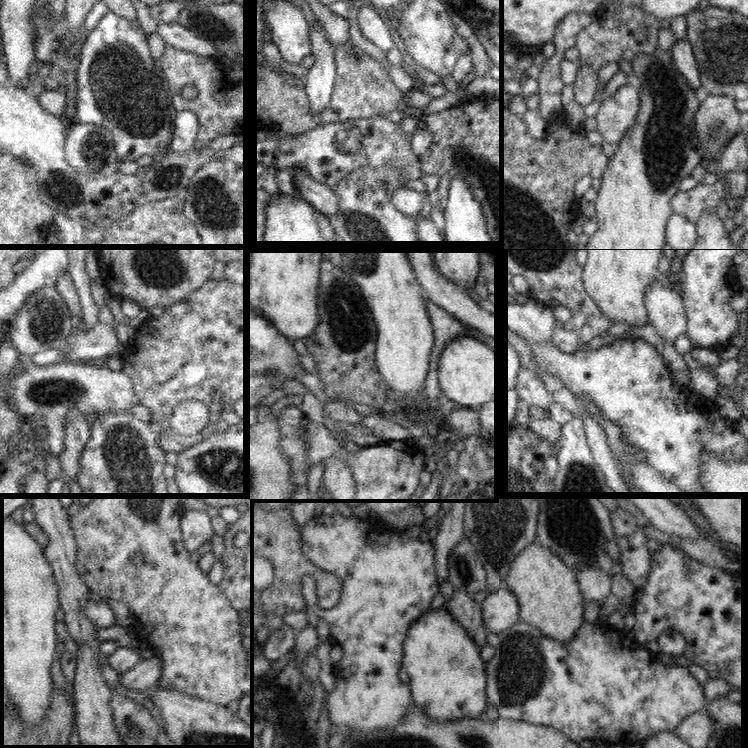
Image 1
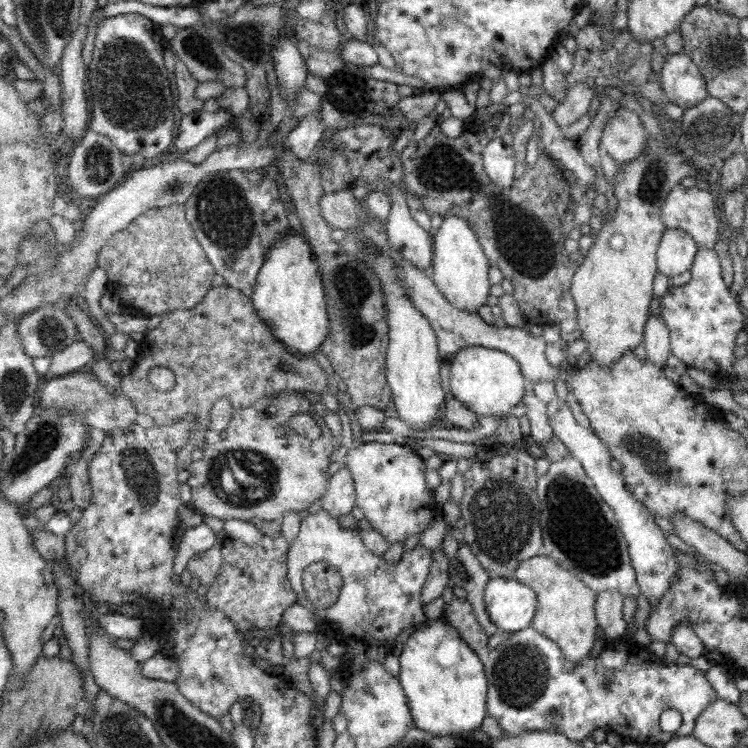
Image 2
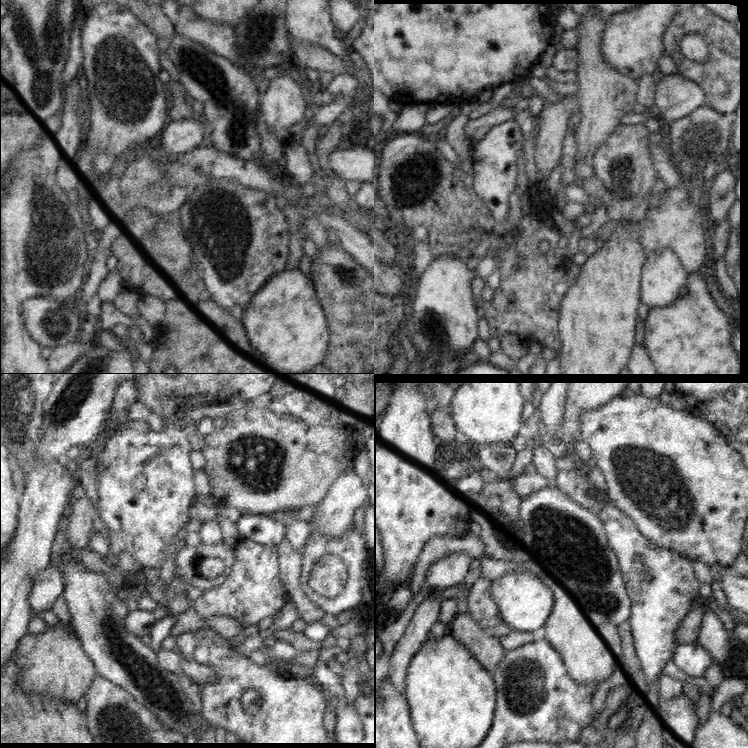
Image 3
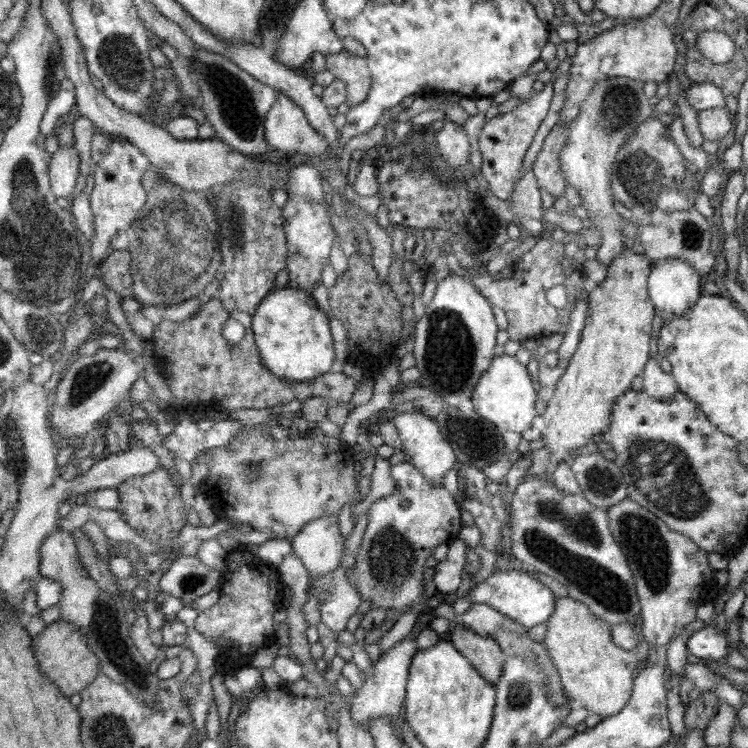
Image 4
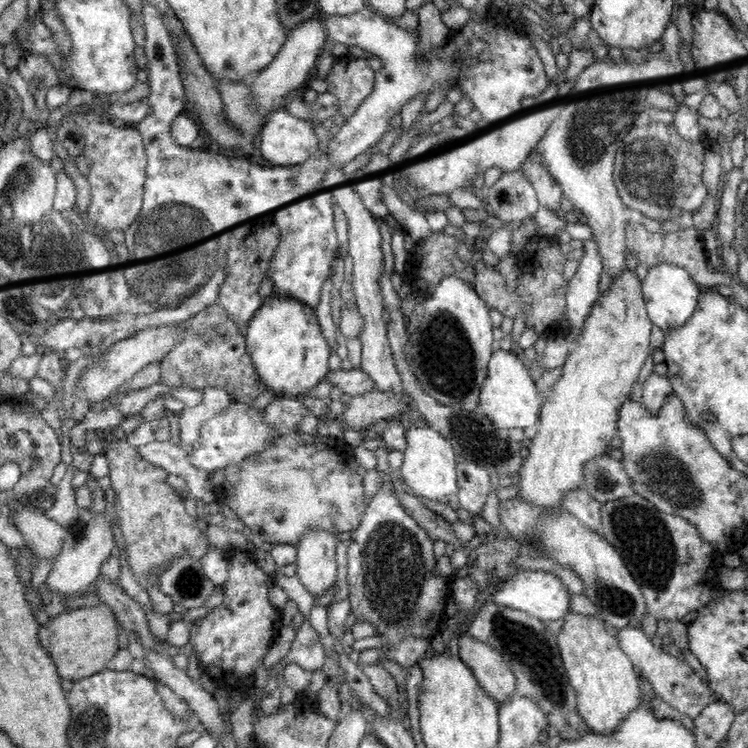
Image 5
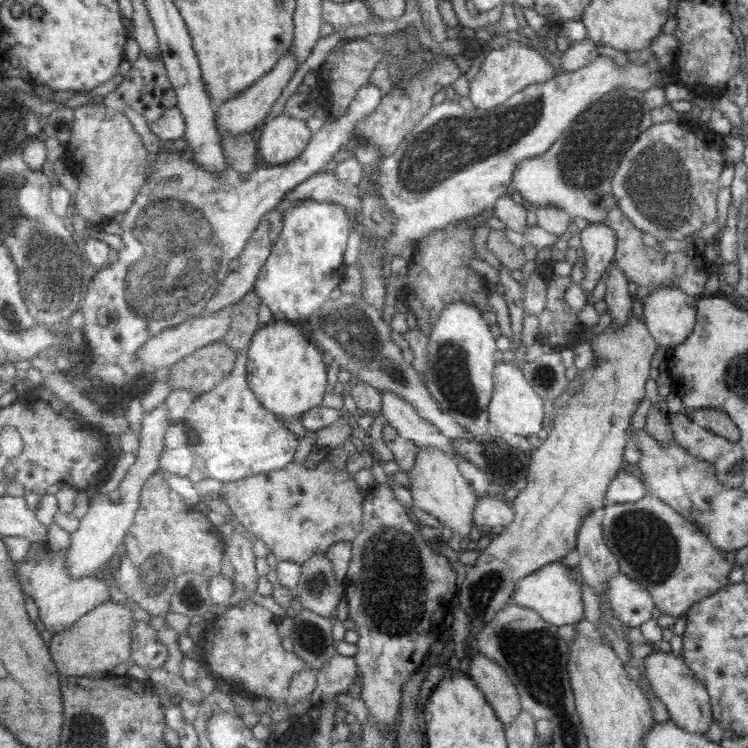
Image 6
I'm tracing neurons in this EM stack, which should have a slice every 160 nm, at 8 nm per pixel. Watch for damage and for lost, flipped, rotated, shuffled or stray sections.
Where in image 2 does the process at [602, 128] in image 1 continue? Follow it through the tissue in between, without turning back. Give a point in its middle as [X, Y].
[623, 137]

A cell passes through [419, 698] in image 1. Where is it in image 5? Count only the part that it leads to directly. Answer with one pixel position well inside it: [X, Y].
[457, 720]

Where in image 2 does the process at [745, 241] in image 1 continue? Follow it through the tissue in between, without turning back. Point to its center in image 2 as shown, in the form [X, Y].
[702, 319]

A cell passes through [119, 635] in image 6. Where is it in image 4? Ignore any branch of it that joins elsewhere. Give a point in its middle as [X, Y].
[63, 653]

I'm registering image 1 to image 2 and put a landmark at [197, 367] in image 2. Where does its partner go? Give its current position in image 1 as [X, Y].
[190, 360]

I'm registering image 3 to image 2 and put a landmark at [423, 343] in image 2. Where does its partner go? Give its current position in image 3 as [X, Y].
[409, 353]

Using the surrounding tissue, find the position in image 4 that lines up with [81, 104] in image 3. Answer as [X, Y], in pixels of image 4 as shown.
[87, 98]

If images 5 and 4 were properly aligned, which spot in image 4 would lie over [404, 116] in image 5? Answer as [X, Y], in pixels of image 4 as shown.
[400, 104]

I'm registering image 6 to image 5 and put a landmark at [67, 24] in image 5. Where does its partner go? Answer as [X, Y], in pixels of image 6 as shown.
[66, 21]

